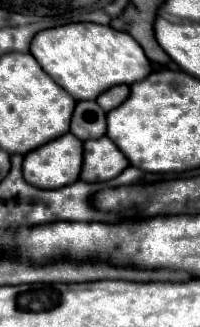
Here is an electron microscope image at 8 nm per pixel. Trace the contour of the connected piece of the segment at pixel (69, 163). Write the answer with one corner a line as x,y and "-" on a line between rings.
65,133
23,159
23,177
31,185
69,185
79,179
83,143

